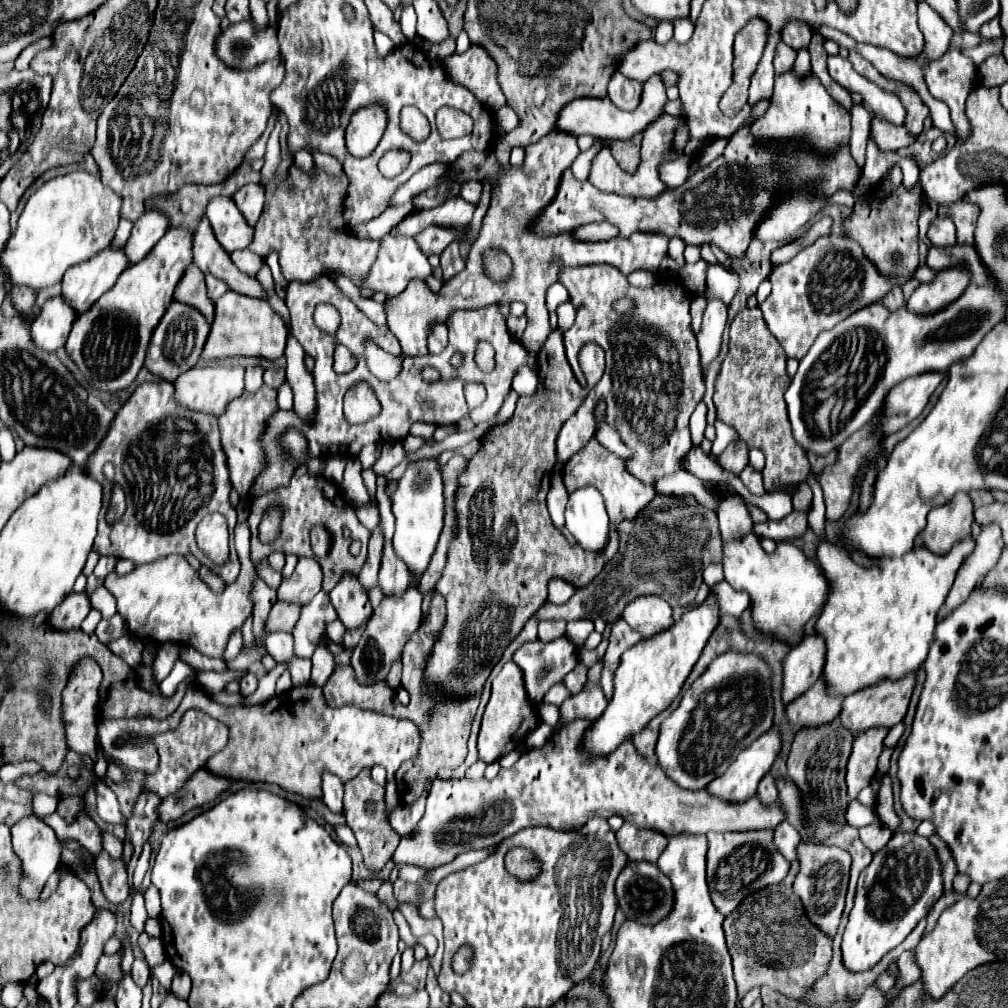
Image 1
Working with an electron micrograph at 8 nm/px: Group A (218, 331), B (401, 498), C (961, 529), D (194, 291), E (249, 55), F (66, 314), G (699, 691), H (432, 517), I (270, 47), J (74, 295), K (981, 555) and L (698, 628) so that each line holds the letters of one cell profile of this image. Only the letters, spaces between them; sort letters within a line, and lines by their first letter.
A
B H
C
D
E I
F
G
J
K
L

